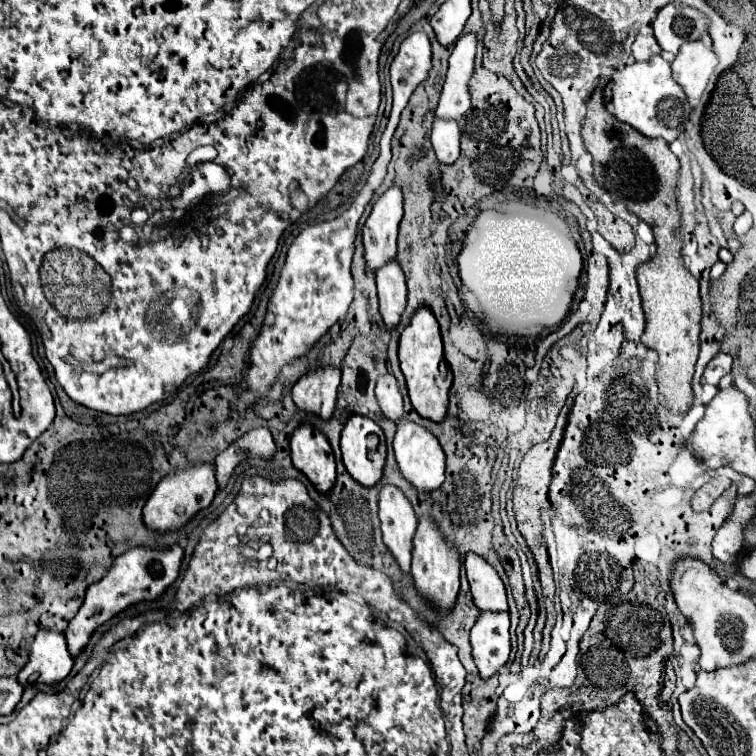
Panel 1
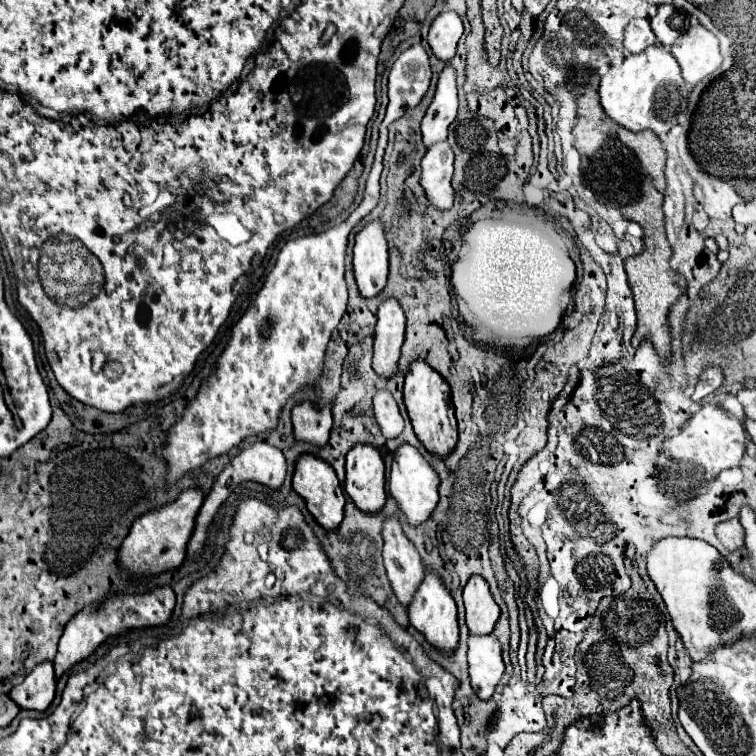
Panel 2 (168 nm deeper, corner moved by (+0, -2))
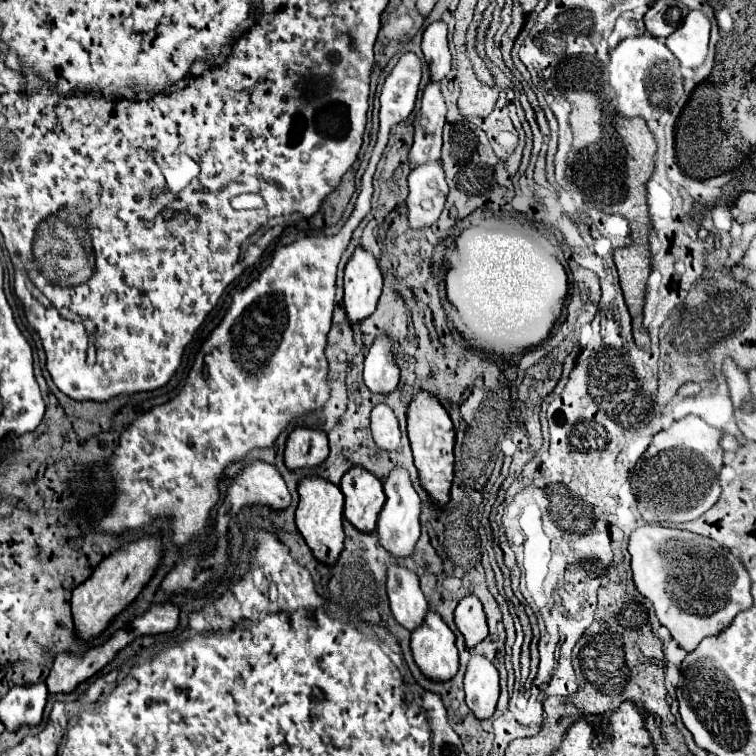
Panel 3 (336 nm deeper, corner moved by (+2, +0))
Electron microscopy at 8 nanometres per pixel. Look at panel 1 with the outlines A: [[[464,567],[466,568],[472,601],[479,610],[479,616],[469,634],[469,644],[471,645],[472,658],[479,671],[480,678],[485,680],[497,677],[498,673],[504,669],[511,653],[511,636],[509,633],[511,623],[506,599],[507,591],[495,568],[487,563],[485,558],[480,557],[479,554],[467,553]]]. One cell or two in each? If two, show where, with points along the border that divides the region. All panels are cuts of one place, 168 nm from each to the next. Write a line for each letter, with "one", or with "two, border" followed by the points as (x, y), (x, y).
A: two, border (479, 612), (493, 612), (507, 612)

